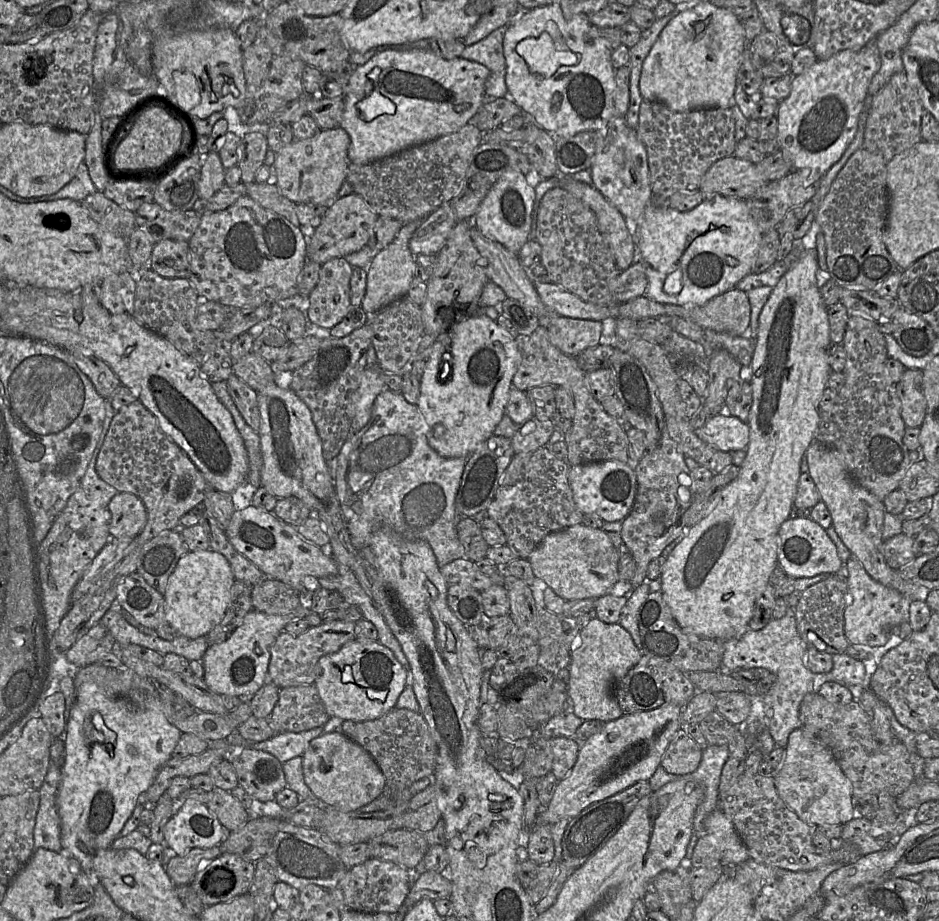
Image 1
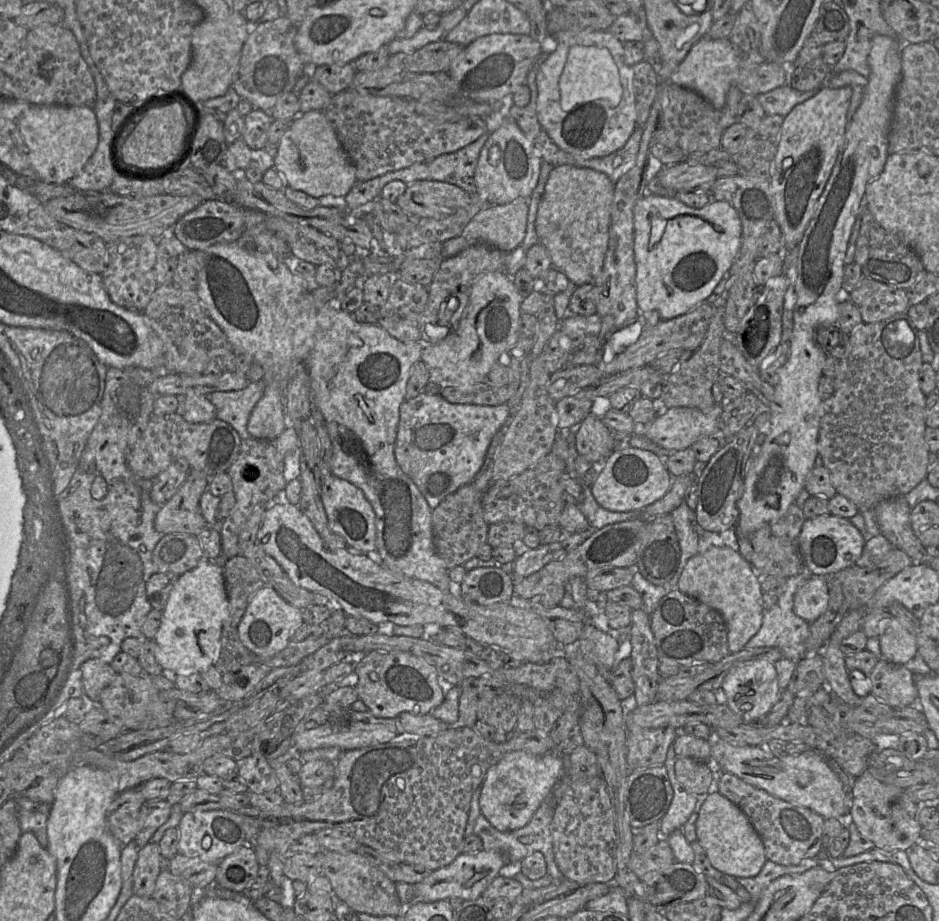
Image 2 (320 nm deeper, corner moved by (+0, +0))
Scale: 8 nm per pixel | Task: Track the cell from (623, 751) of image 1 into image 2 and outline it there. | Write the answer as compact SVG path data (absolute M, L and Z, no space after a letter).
M480 851L476 854L460 854L447 866L431 872L421 882L413 885L414 895L411 904L431 903L451 898L464 901L480 898L490 883L499 875L500 870L508 865L500 851Z

